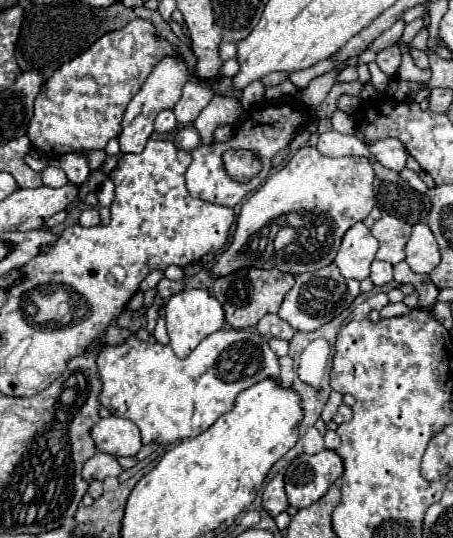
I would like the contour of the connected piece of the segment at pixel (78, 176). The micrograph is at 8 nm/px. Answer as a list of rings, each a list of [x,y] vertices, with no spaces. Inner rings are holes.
[[[65,154],[65,156],[59,156],[53,164],[57,164],[59,168],[63,168],[65,174],[67,174],[67,178],[69,178],[69,182],[73,186],[77,186],[77,188],[81,188],[87,182],[89,174],[91,174],[91,170],[87,166],[87,158],[81,156],[81,154]]]

